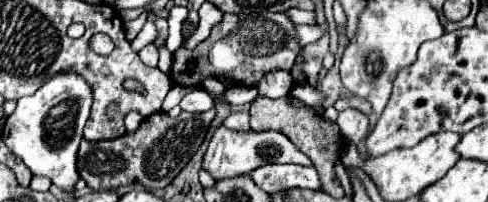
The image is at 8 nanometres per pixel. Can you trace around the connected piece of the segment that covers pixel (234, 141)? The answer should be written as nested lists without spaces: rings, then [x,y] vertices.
[[[220,125],[208,145],[208,151],[204,155],[204,169],[214,177],[234,177],[234,175],[246,175],[258,169],[266,163],[296,163],[296,165],[310,165],[310,159],[304,157],[292,141],[286,141],[286,137],[278,131],[232,131]]]

